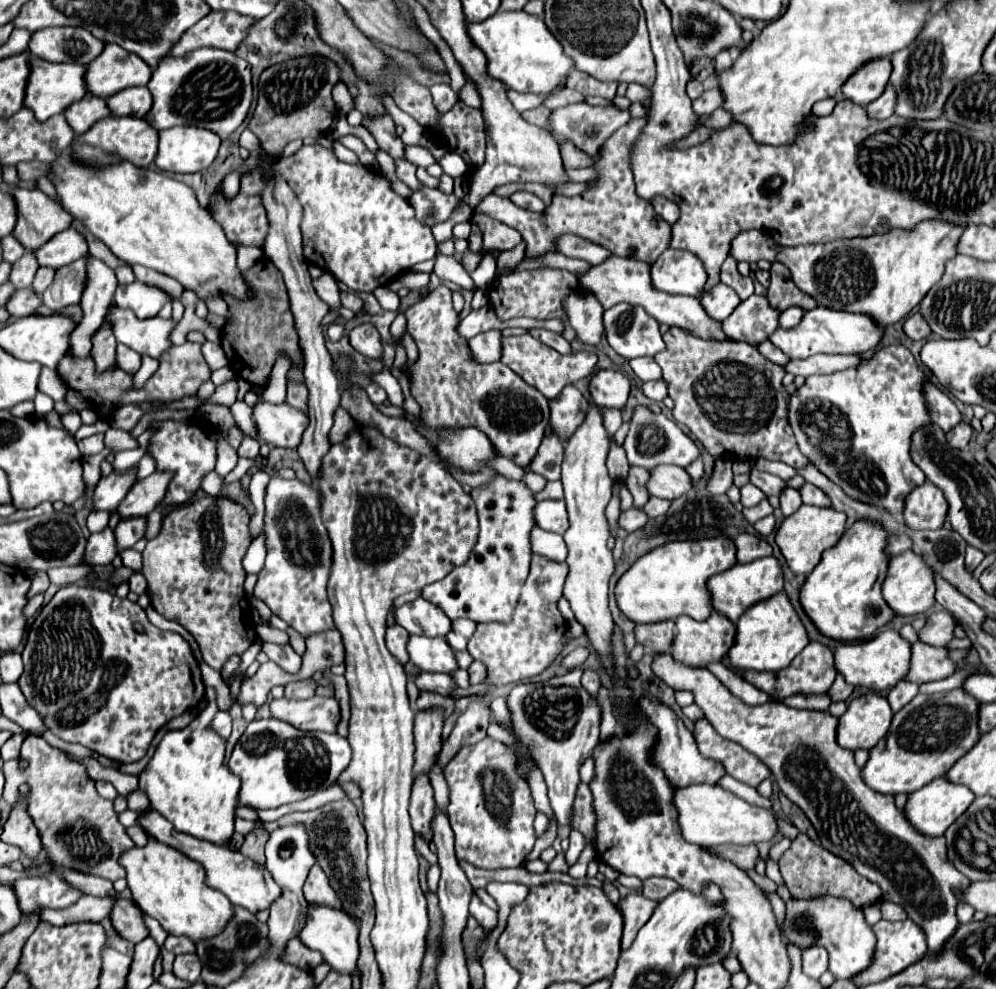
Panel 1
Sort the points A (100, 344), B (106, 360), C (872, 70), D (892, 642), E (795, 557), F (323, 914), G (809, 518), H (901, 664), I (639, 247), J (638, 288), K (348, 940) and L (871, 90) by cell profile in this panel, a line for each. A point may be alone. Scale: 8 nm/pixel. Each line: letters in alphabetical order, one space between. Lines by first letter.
A B
C L
D H
E G
F K
I
J

